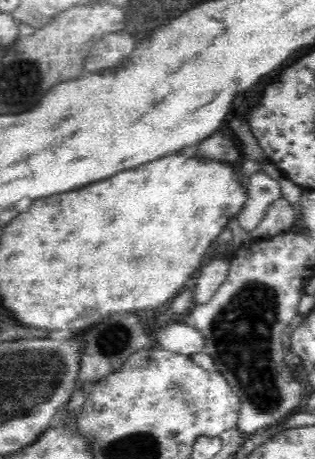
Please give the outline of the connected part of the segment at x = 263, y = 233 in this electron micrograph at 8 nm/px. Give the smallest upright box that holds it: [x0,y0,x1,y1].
[250,197,294,239]

